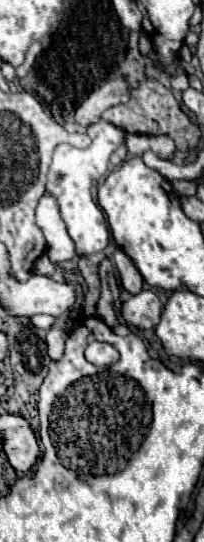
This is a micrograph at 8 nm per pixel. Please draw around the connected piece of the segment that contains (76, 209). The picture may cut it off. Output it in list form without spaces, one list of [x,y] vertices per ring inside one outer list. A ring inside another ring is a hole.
[[[99,121],[87,129],[91,137],[91,145],[87,149],[77,149],[71,145],[59,145],[53,153],[51,169],[47,175],[47,191],[51,191],[61,207],[61,217],[67,223],[67,231],[75,241],[77,253],[95,253],[103,251],[109,243],[109,225],[103,209],[91,197],[91,181],[99,179],[109,169],[111,153],[123,143],[123,131],[107,121]]]

